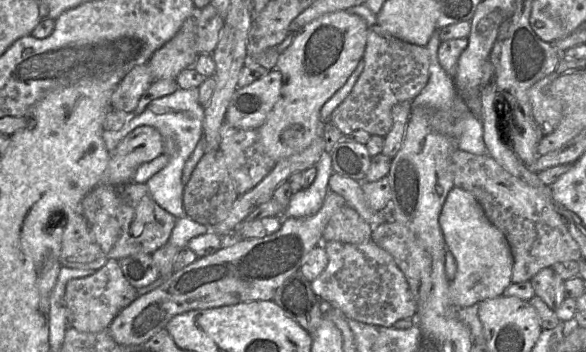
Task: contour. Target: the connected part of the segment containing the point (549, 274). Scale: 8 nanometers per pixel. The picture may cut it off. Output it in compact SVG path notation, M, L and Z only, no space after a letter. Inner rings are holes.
M552 267L540 270L529 280L535 296L545 302L554 312L565 299L564 281Z

